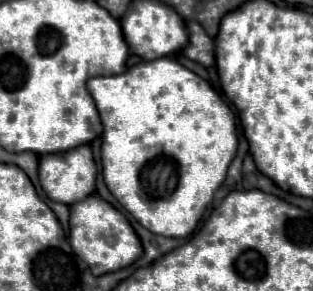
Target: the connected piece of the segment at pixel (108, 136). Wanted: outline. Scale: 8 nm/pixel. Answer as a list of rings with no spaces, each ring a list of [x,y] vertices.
[[[169,57],[143,61],[121,75],[91,77],[87,89],[95,99],[105,127],[101,163],[109,191],[151,233],[189,237],[211,203],[217,187],[225,181],[227,169],[237,153],[235,115],[227,103],[205,79]]]

